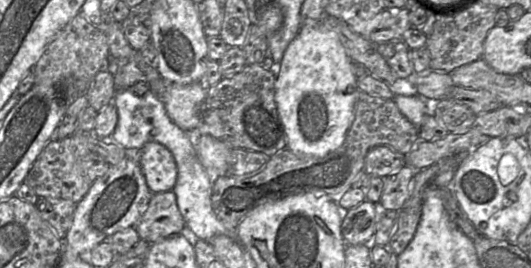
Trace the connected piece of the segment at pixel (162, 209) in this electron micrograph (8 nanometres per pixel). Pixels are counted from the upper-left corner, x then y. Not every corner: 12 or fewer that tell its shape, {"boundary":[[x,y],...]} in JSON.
{"boundary":[[172,190],[154,193],[135,225],[150,244],[185,227]]}

